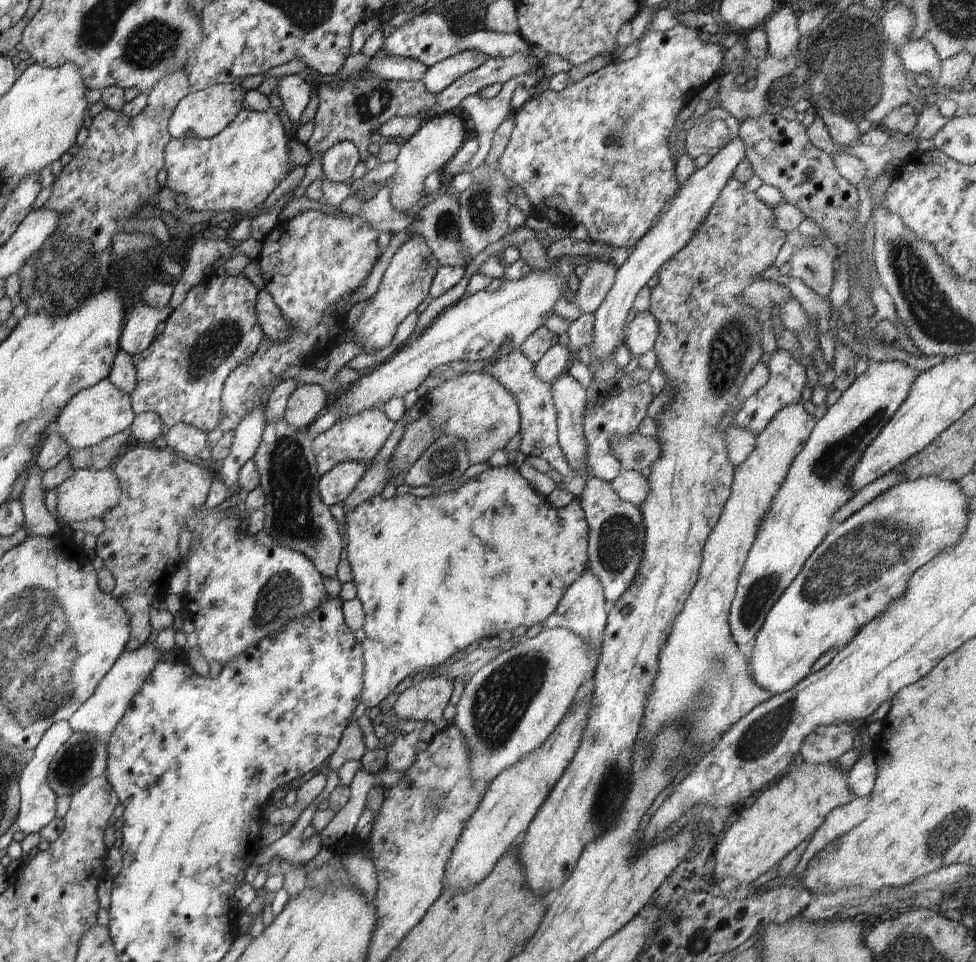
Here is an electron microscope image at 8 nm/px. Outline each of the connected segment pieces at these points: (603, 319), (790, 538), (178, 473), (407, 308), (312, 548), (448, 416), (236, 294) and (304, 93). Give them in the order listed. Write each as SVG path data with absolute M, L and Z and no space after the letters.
M738 135L721 150L714 151L710 162L702 169L698 169L681 186L678 190L678 197L672 202L662 220L640 239L637 248L617 270L612 288L608 290L602 304L595 312L593 339L589 344L591 364L588 368L592 374L598 370L598 366L602 364L602 361L615 352L614 348L621 344L622 328L624 328L624 322L628 318L628 312L632 310L638 291L646 286L646 283L654 274L657 274L662 263L670 260L674 253L682 250L682 247L690 242L691 236L702 224L704 217L713 202L718 198L720 191L726 186L728 180L732 178L736 166L746 157L744 141Z
M870 360L866 372L855 378L855 381L841 394L839 400L828 407L822 419L817 419L804 448L792 461L782 486L763 516L763 521L755 534L754 544L743 564L735 597L729 610L729 629L737 645L744 646L756 638L768 611L792 584L794 578L800 574L808 557L830 532L834 525L834 513L855 495L849 485L851 471L855 469L863 452L879 435L891 416L894 416L894 413L902 406L918 374L918 370L910 368L902 361Z
M142 445L126 449L112 465L112 470L119 478L121 495L118 504L101 516L105 529L97 538L94 550L96 555L102 558L103 566L114 575L115 587L111 595L129 616L131 633L125 650L133 651L146 644L148 636L152 634L153 628L148 616L150 606L154 599L164 593L169 579L179 569L180 561L182 561L178 555L178 538L181 528L187 526L191 516L206 502L214 477L200 461L193 463L193 460L169 448L144 448Z
M412 235L409 240L406 240L402 246L396 251L392 257L388 268L386 269L376 294L370 299L370 304L364 308L364 312L359 316L359 319L353 324L353 329L360 338L363 338L362 342L357 342L361 344L365 352L370 350L381 350L385 346L390 345L394 334L396 334L396 328L398 325L408 316L412 314L422 302L424 298L429 295L429 290L431 287L431 282L433 281L434 275L440 266L430 247L426 244L423 236Z
M284 418L274 421L265 426L253 461L265 494L263 530L275 543L307 556L323 577L335 578L338 563L344 558L343 542L339 524L319 497L321 474L313 453L313 440Z
M473 372L456 375L441 385L432 389L425 398L424 412L431 414L431 419L442 431L442 435L464 439L467 444L467 455L471 464L488 462L488 458L496 450L504 450L504 447L520 430L521 418L517 408L515 396L502 386L493 376L484 372Z
M244 273L235 277L208 276L200 284L193 286L181 302L165 320L162 333L152 344L131 359L136 369L137 386L129 395L135 415L154 411L160 415L166 429L178 423L195 426L209 433L220 424L223 417L221 390L226 377L257 351L265 334L255 317L255 302L258 290Z
M301 74L280 77L280 84L278 83L276 88L279 99L278 105L286 110L289 119L296 126L299 126L300 115L306 110L313 92Z

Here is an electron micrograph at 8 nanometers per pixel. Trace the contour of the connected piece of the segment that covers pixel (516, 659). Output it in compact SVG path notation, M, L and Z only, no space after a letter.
M556 627L553 629L547 628L533 638L526 638L524 642L518 643L511 649L500 653L494 660L491 660L486 666L484 666L484 668L481 668L478 670L478 672L476 672L476 674L473 674L472 678L465 683L460 700L456 705L457 712L453 722L462 731L462 734L467 742L467 747L470 749L471 778L474 779L479 793L484 794L486 788L488 788L493 778L496 778L496 776L498 776L505 768L516 764L518 760L523 759L533 750L536 750L550 736L550 734L552 734L552 731L564 718L566 711L568 711L571 705L574 703L578 689L586 681L592 680L598 660L599 654L575 632L572 632L565 627Z

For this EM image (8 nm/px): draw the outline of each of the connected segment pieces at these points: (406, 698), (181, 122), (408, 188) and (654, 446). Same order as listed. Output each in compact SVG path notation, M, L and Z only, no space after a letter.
M429 675L415 686L408 687L399 694L398 699L392 707L396 716L400 720L420 720L420 722L433 722L438 731L447 728L448 722L444 720L444 709L449 705L450 696L452 696L453 681L442 676Z
M215 84L201 91L191 91L182 100L178 101L169 120L169 133L172 139L185 137L186 132L194 132L203 139L214 138L222 132L242 110L243 100L247 91L241 84Z
M446 113L428 118L408 140L401 142L395 160L398 168L394 174L394 183L388 185L392 206L399 211L412 208L423 197L420 193L424 192L424 179L444 167L468 138L466 121L452 113Z
M636 432L614 439L611 451L620 461L622 470L640 471L650 467L661 450L655 436L645 437Z

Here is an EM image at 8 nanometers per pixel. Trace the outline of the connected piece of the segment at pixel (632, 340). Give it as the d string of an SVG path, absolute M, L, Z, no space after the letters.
M649 311L637 312L625 330L623 344L630 350L632 356L640 358L653 350L658 333L658 323L654 316Z

